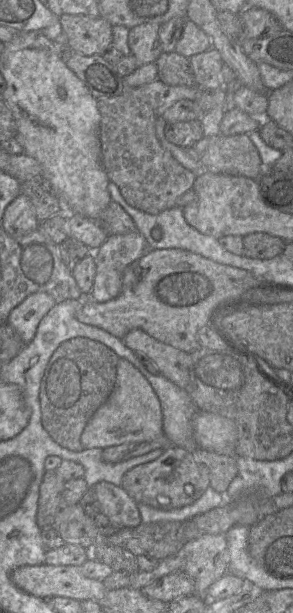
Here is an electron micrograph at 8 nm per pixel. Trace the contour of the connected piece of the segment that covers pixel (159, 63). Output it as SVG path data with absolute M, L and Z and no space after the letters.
M176 52L161 53L155 62L158 79L170 86L197 87L189 58Z

